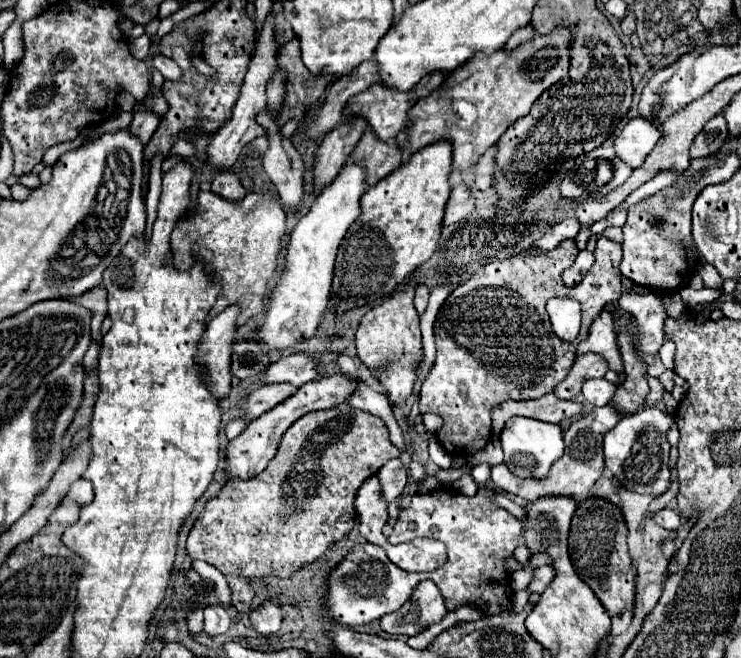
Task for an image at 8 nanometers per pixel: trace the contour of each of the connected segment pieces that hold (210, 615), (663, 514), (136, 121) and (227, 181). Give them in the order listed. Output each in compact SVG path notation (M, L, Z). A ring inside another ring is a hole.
M207 605L205 607L205 633L207 635L227 633L229 625L231 625L231 615L227 615L225 605Z
M663 509L655 513L655 521L667 529L667 531L677 531L679 529L679 513L671 511L671 509Z
M137 111L137 113L133 113L133 123L131 123L129 129L139 139L143 139L143 143L147 143L151 139L151 135L155 133L159 121L161 121L161 117L153 111Z
M219 171L211 183L211 191L227 201L241 201L245 197L245 189L241 187L241 181L231 171Z

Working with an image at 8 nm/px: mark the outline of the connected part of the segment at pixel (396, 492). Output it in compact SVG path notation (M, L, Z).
M391 459L379 473L379 483L381 483L381 495L385 499L385 503L393 503L397 501L397 497L403 493L405 485L407 485L407 469L403 467L401 459Z

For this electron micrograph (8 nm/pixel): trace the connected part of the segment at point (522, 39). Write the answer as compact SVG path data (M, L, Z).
M529 23L529 25L525 25L525 27L517 29L517 31L509 37L509 41L507 41L507 45L503 47L503 51L513 51L513 49L517 49L519 45L523 45L523 43L531 41L533 37L535 37L535 29L533 29L533 25Z

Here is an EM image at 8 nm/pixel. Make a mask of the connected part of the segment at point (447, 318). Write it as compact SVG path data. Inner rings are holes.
M599 237L595 249L595 265L583 277L577 287L567 289L561 281L561 273L577 259L575 239L565 239L553 251L541 255L515 255L513 259L495 261L481 267L467 283L459 285L443 303L435 321L435 345L437 359L429 377L421 385L419 409L421 413L435 413L443 419L443 429L437 433L443 449L453 457L469 457L483 449L491 437L491 407L509 399L539 399L561 383L577 357L577 345L587 339L593 319L605 309L607 303L621 297L621 245ZM551 297L571 297L583 305L583 327L575 341L565 343L553 331L545 311L545 303Z

